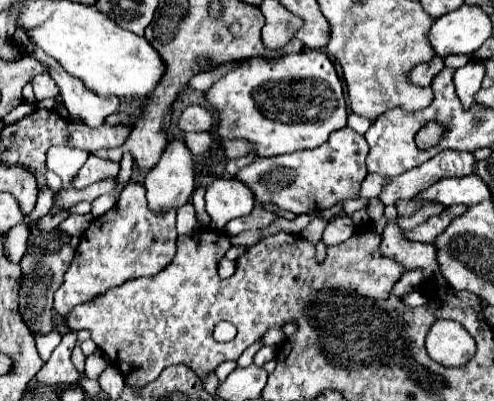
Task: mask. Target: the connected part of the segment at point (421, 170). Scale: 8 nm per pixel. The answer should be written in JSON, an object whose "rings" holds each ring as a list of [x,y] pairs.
{"rings":[[[441,151],[421,167],[415,167],[413,171],[407,171],[403,175],[389,179],[379,199],[385,205],[393,205],[399,199],[411,199],[417,193],[425,191],[425,187],[431,187],[433,183],[445,177],[471,175],[475,165],[477,165],[477,159],[469,151]]]}

